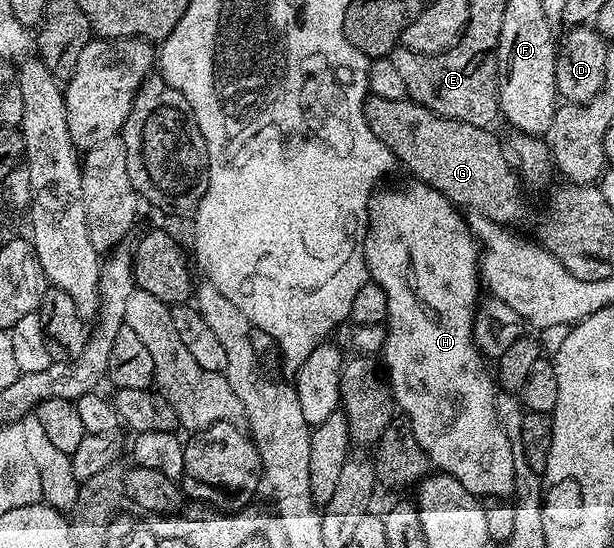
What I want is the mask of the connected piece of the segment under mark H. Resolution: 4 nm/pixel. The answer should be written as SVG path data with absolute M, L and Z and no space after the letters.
M409 182L403 188L386 188L375 191L370 198L370 219L366 226L366 241L362 244L362 259L366 261L366 270L369 279L384 290L388 298L388 312L386 314L386 341L382 343L380 353L381 363L384 365L384 376L390 386L390 393L394 395L395 405L400 409L408 421L410 429L416 434L416 442L428 454L431 465L439 473L456 478L464 490L468 490L476 498L510 498L514 494L514 459L512 446L508 442L506 432L498 423L498 405L496 403L496 388L492 383L492 376L486 373L487 361L474 345L474 309L480 303L478 288L480 290L479 275L479 243L475 240L467 217L444 194L440 194L432 186L421 182Z

